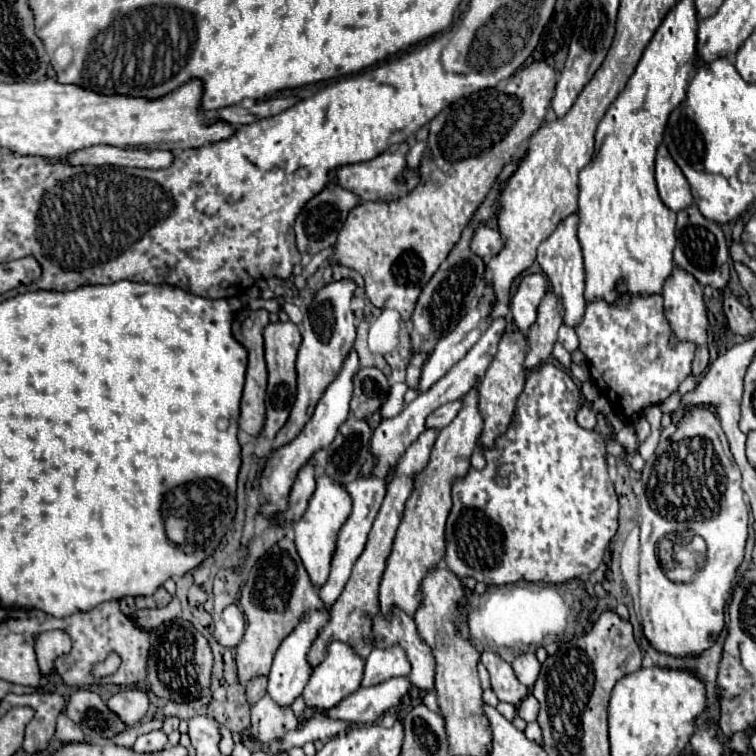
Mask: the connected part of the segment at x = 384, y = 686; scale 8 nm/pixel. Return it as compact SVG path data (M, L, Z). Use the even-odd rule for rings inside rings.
M392 678L378 686L370 688L358 688L354 694L348 694L338 706L318 712L314 708L304 708L302 720L312 718L330 718L330 720L344 720L354 724L372 724L378 722L384 712L388 712L392 706L396 706L402 696L410 690L410 682L406 678Z

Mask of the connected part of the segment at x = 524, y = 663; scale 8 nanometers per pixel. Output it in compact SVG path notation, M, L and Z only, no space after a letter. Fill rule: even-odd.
M524 652L524 654L516 656L516 660L512 662L512 668L514 668L516 678L528 688L534 686L536 678L540 674L540 662L536 660L534 652Z

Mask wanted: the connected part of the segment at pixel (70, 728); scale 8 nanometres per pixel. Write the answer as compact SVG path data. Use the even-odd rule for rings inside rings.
M62 712L58 716L58 726L56 726L56 738L64 744L70 744L70 742L84 742L84 734L82 730Z

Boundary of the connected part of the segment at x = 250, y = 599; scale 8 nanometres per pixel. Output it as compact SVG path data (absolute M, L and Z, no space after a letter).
M290 536L276 542L250 570L246 584L242 586L238 606L246 614L246 632L242 642L236 646L236 664L238 664L238 678L246 684L254 676L266 676L270 672L272 658L282 644L282 638L290 634L300 618L320 606L318 590L310 582L306 568L296 552L294 540Z

